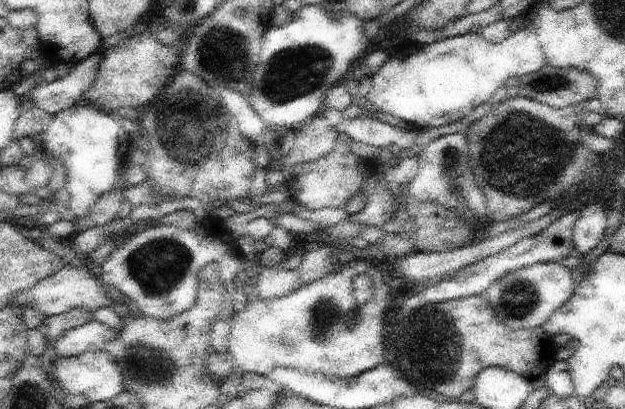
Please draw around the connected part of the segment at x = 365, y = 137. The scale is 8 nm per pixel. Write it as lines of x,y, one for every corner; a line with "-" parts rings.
370,115
351,121
343,119
336,128
339,133
347,134
353,141
376,146
381,151
392,144
397,144
405,151
414,146
416,140
416,128
414,130
401,129
372,118

